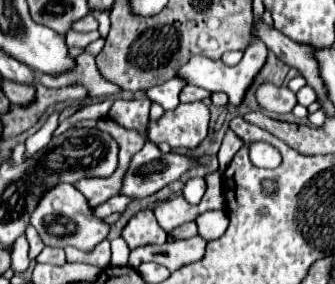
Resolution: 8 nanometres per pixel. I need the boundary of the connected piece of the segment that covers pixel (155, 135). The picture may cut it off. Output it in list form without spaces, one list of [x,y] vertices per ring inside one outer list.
[[[202,101],[180,103],[174,111],[166,111],[158,121],[150,121],[148,137],[154,143],[166,141],[170,147],[196,147],[208,133],[208,121],[210,121],[210,113]]]

